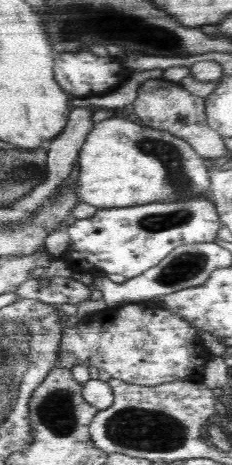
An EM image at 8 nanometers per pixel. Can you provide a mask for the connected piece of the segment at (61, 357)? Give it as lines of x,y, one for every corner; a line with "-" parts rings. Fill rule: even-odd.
144,299
115,309
107,308
91,313
87,320
77,322
72,327
62,322
62,340
54,368
71,370
75,365
90,365
106,371
112,378
138,386
158,386
176,380
202,383
204,368
213,357
202,343
196,327
164,306
158,306
153,300

